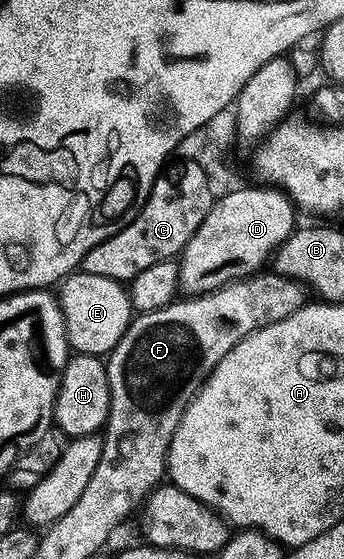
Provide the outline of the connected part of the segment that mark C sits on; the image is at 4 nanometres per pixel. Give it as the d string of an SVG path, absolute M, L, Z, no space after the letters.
M198 160L175 161L168 161L155 177L153 188L137 216L133 216L133 220L129 220L125 228L121 228L101 244L89 248L81 263L82 273L105 276L109 280L127 284L152 264L178 259L185 244L189 244L193 232L201 228L201 220L205 220L213 197L206 170Z

